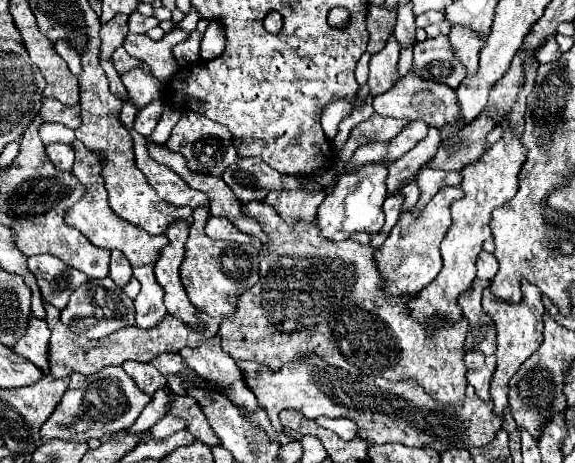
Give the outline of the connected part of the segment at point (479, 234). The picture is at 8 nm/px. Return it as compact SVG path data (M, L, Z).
M505 132L505 138L501 138L497 144L493 144L479 160L475 160L473 164L467 164L463 168L463 182L461 188L465 192L465 198L453 202L451 206L451 216L453 216L453 224L445 236L445 240L441 242L441 256L443 256L443 268L439 272L439 276L427 286L423 288L423 292L413 298L407 306L411 310L411 316L417 322L429 324L431 316L435 316L437 312L443 318L449 320L459 320L461 316L461 308L457 304L457 298L461 292L471 288L471 282L475 280L475 260L479 256L479 252L483 250L483 242L487 238L491 238L491 230L489 230L489 222L491 222L491 212L509 202L519 188L517 176L519 170L525 162L527 156L527 148L521 144L521 136L515 132Z

